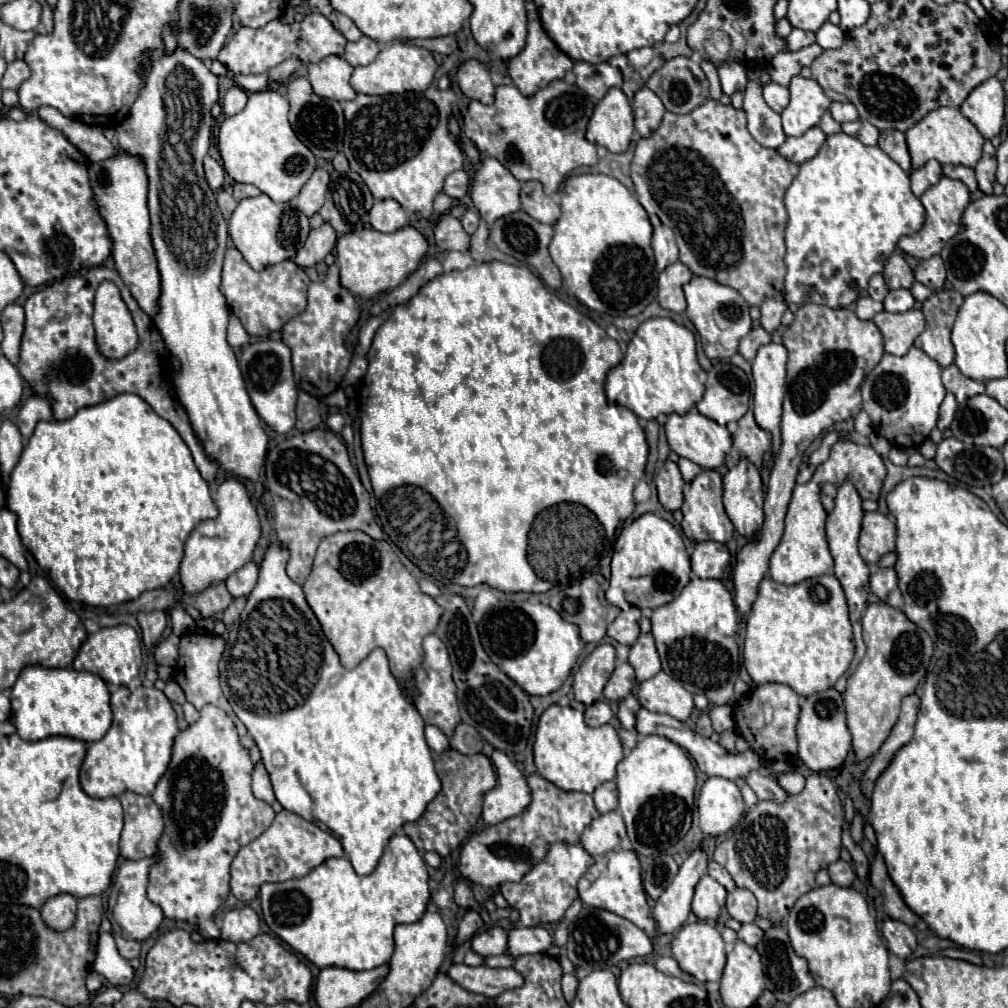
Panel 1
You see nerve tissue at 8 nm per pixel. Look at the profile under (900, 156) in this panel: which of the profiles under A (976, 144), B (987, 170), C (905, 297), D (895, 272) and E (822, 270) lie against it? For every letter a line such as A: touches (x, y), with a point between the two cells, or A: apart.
A: touches (908, 151)
B: apart
C: apart
D: apart
E: touches (893, 160)

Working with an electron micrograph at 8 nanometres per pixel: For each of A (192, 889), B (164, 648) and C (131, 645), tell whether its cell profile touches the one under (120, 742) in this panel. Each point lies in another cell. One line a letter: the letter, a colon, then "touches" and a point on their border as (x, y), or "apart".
A: touches (168, 763)
B: apart
C: touches (122, 685)

